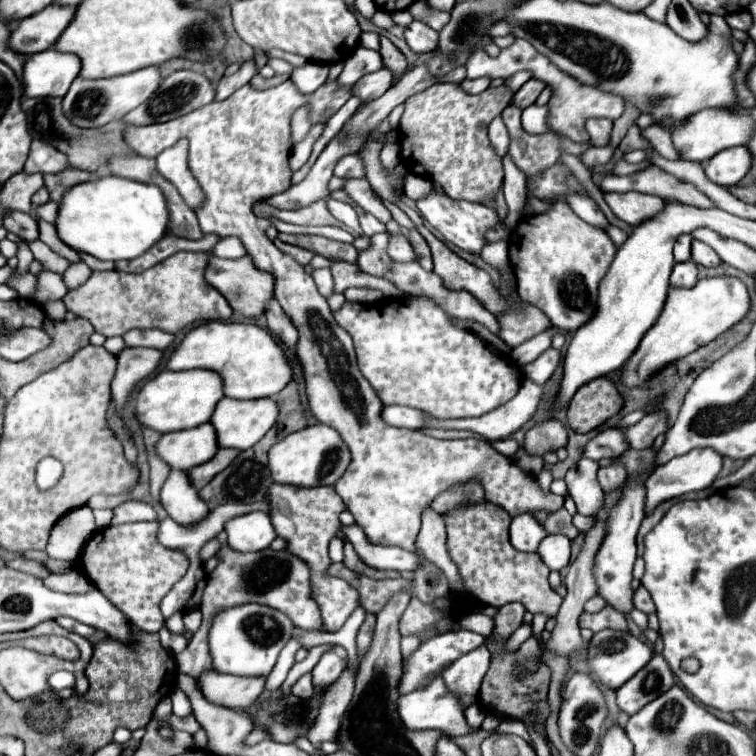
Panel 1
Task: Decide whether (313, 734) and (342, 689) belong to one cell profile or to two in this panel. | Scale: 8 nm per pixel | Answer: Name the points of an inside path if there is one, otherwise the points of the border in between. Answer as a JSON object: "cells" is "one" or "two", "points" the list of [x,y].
{"cells":"one","points":[[330,711]]}

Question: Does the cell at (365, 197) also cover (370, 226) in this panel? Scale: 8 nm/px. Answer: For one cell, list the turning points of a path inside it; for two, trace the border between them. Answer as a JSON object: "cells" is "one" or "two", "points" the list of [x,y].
{"cells":"two","points":[[353,202],[363,207],[365,212],[371,213],[376,219],[386,224]]}

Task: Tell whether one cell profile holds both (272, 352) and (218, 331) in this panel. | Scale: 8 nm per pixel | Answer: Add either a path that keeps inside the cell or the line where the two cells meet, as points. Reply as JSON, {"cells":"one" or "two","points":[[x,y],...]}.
{"cells":"one","points":[[241,349]]}

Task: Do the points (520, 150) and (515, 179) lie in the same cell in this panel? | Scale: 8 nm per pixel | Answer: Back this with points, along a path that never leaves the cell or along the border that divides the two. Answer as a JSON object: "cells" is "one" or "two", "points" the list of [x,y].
{"cells":"two","points":[[508,152],[512,156],[514,163],[526,174],[527,180],[529,182]]}

